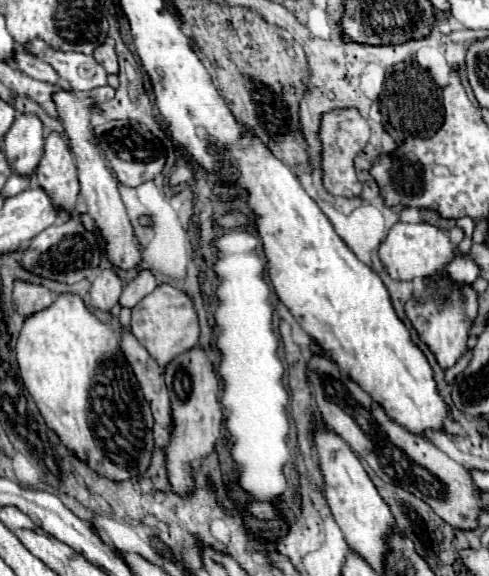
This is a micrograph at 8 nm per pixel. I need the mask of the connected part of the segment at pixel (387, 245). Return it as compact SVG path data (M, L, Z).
M396 222L390 228L386 240L380 244L378 254L380 254L380 260L384 262L388 274L394 280L414 280L414 278L424 278L424 276L436 272L438 268L442 268L444 264L452 262L454 248L450 244L448 234L436 226Z

